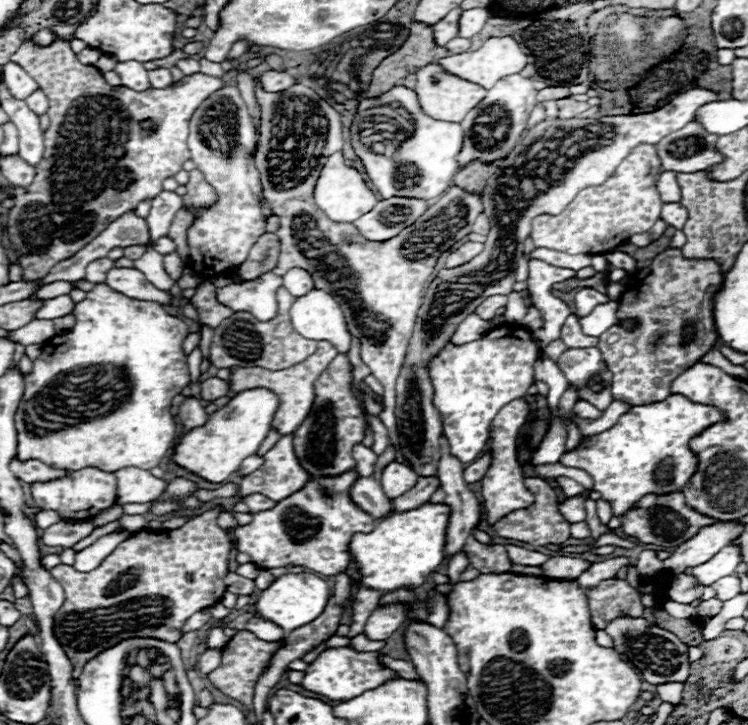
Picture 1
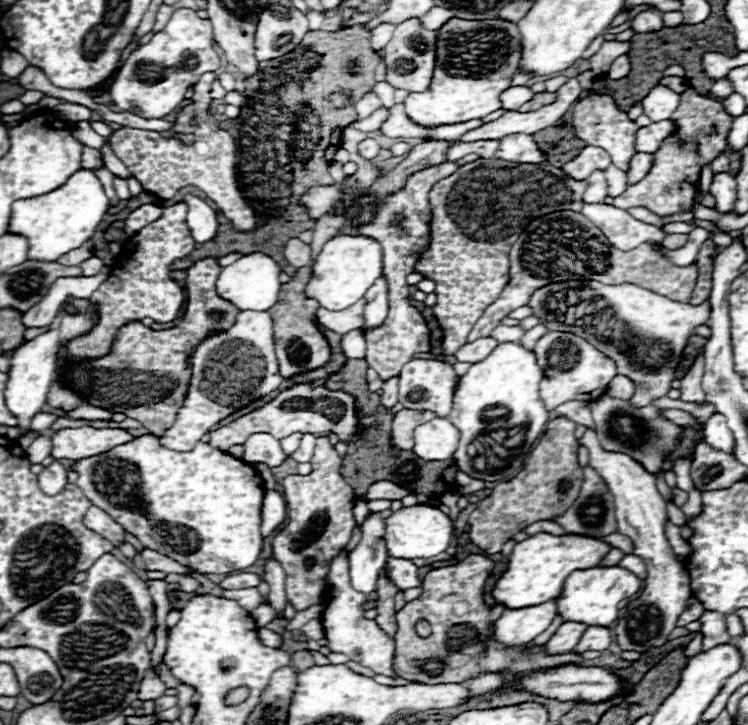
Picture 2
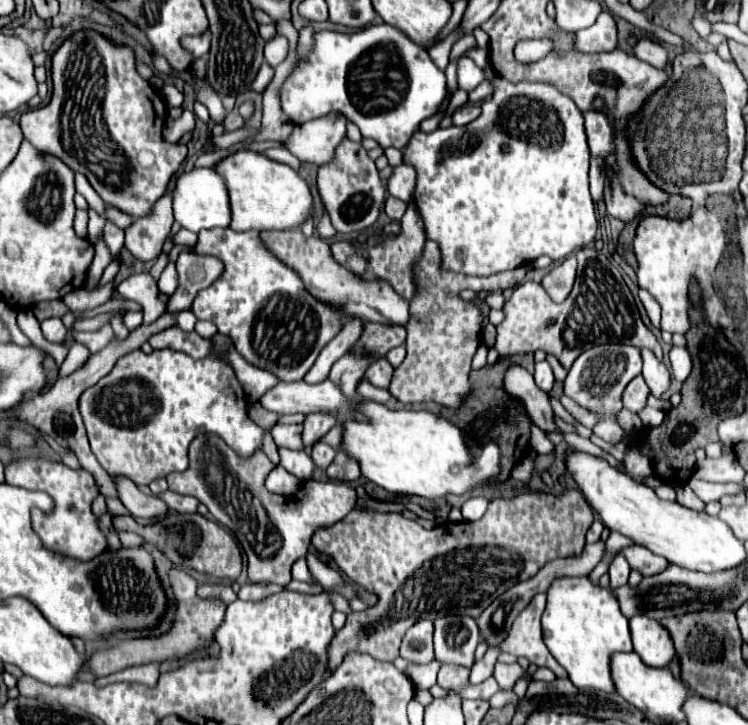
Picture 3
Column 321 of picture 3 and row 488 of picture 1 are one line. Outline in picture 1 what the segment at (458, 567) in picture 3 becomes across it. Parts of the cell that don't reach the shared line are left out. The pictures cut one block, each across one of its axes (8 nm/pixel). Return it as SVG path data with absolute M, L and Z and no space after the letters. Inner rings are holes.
M526 478L526 488L530 488L536 496L536 502L524 510L514 510L512 514L508 514L506 518L500 518L500 522L496 522L494 532L502 538L512 538L512 540L520 540L520 542L528 542L534 546L544 546L544 544L562 544L570 538L570 524L558 514L558 498L556 492L550 488L548 482L540 480L540 478Z

